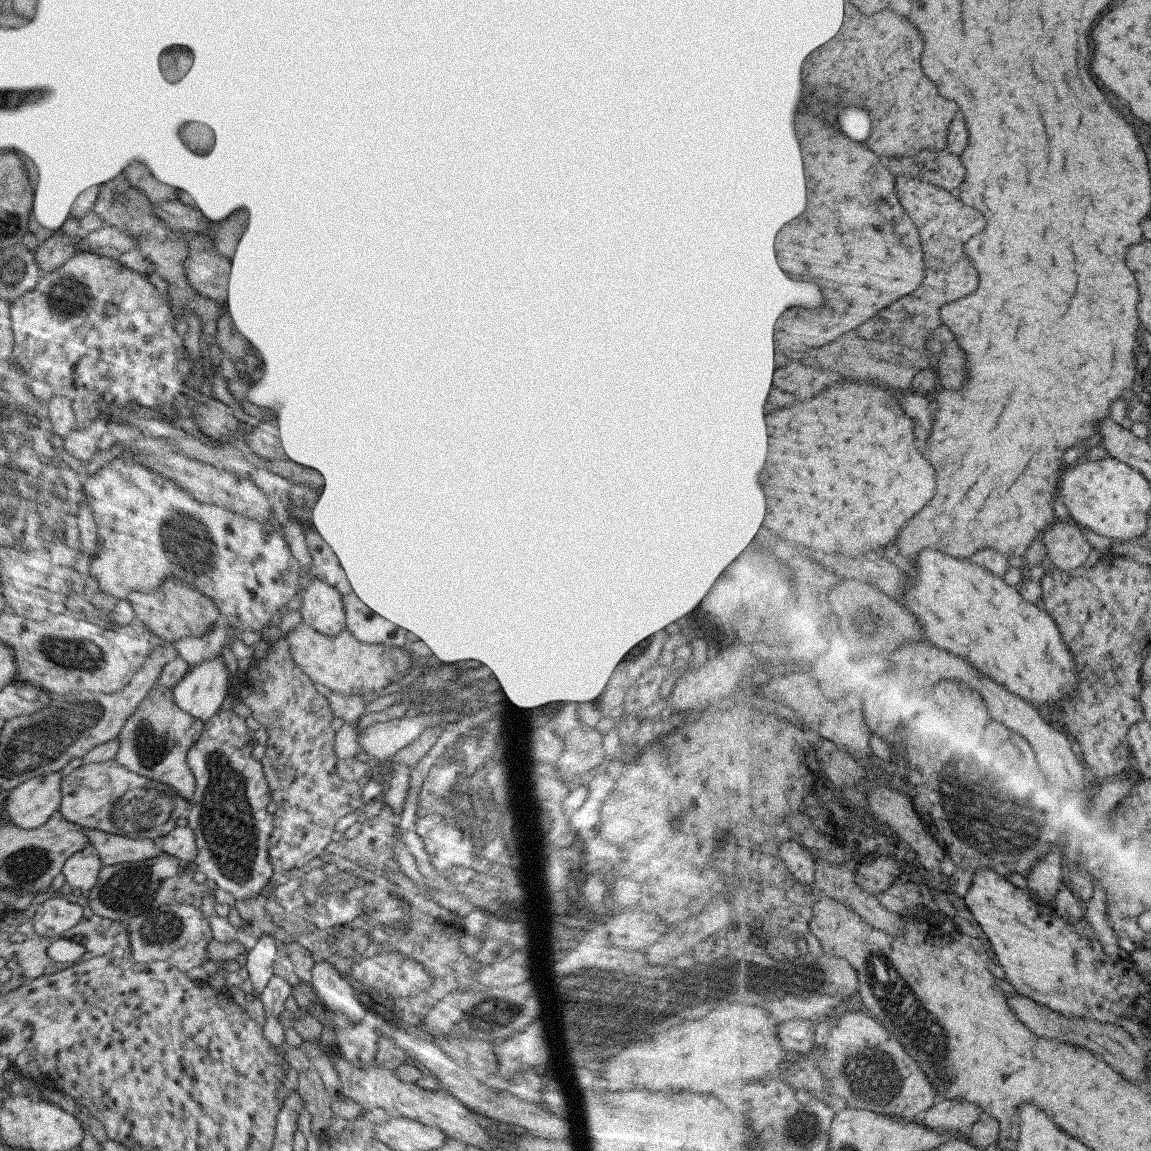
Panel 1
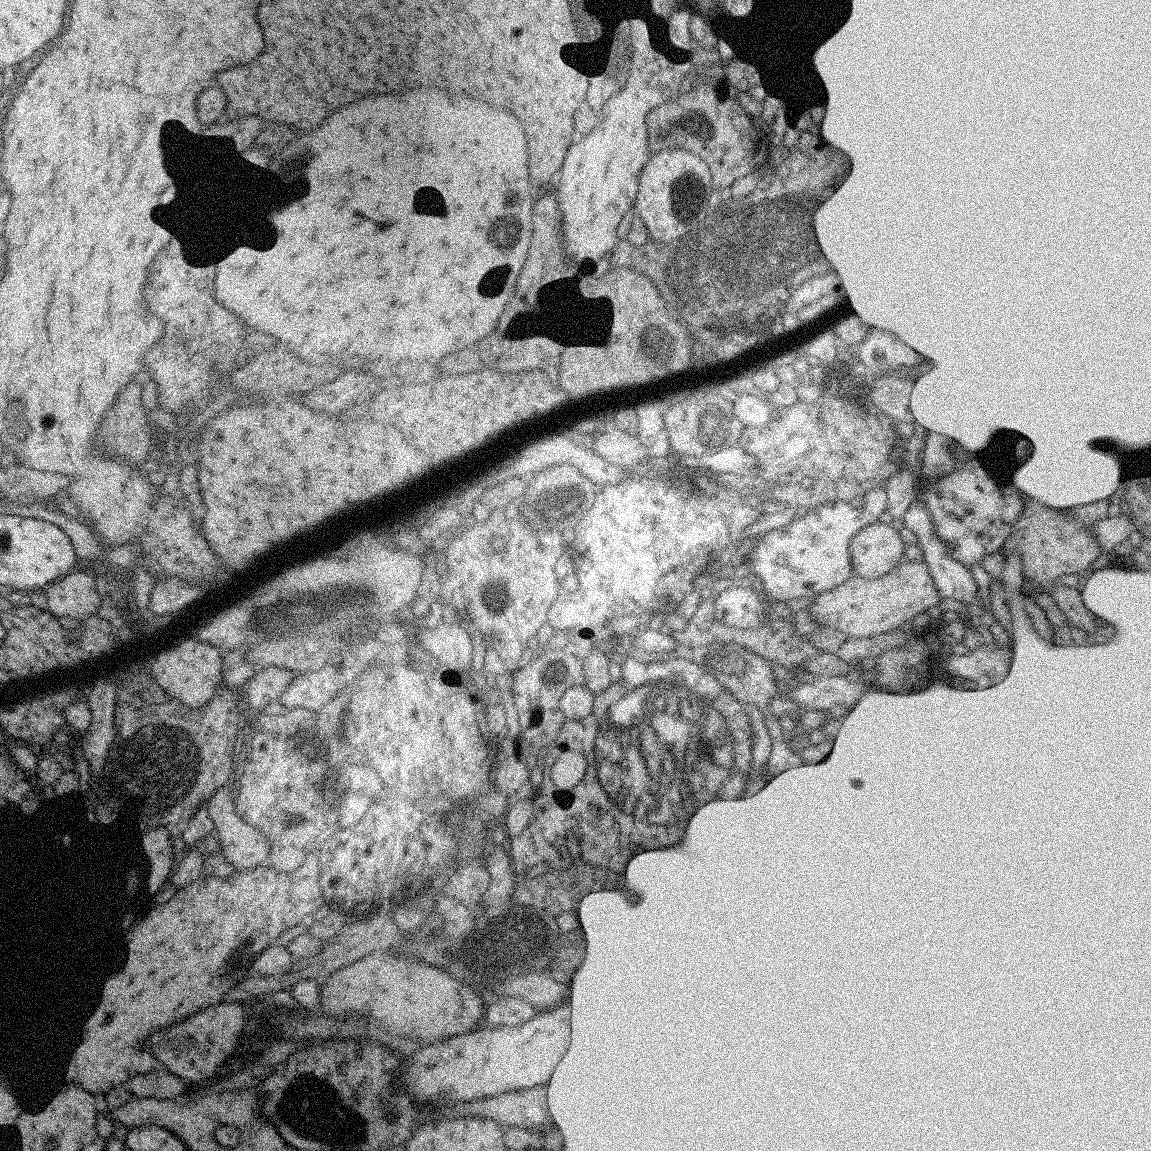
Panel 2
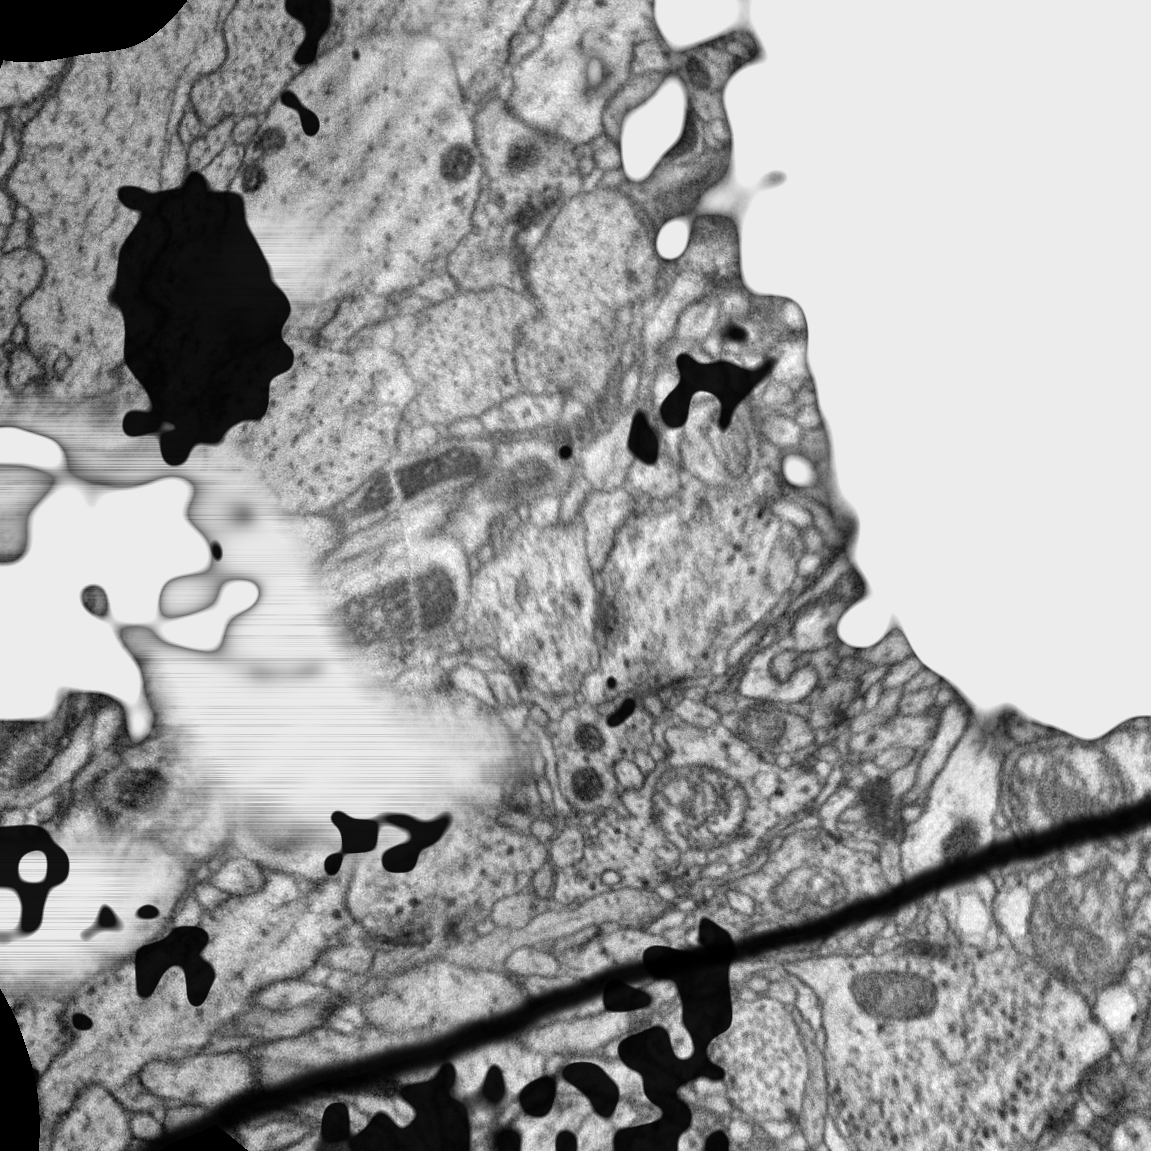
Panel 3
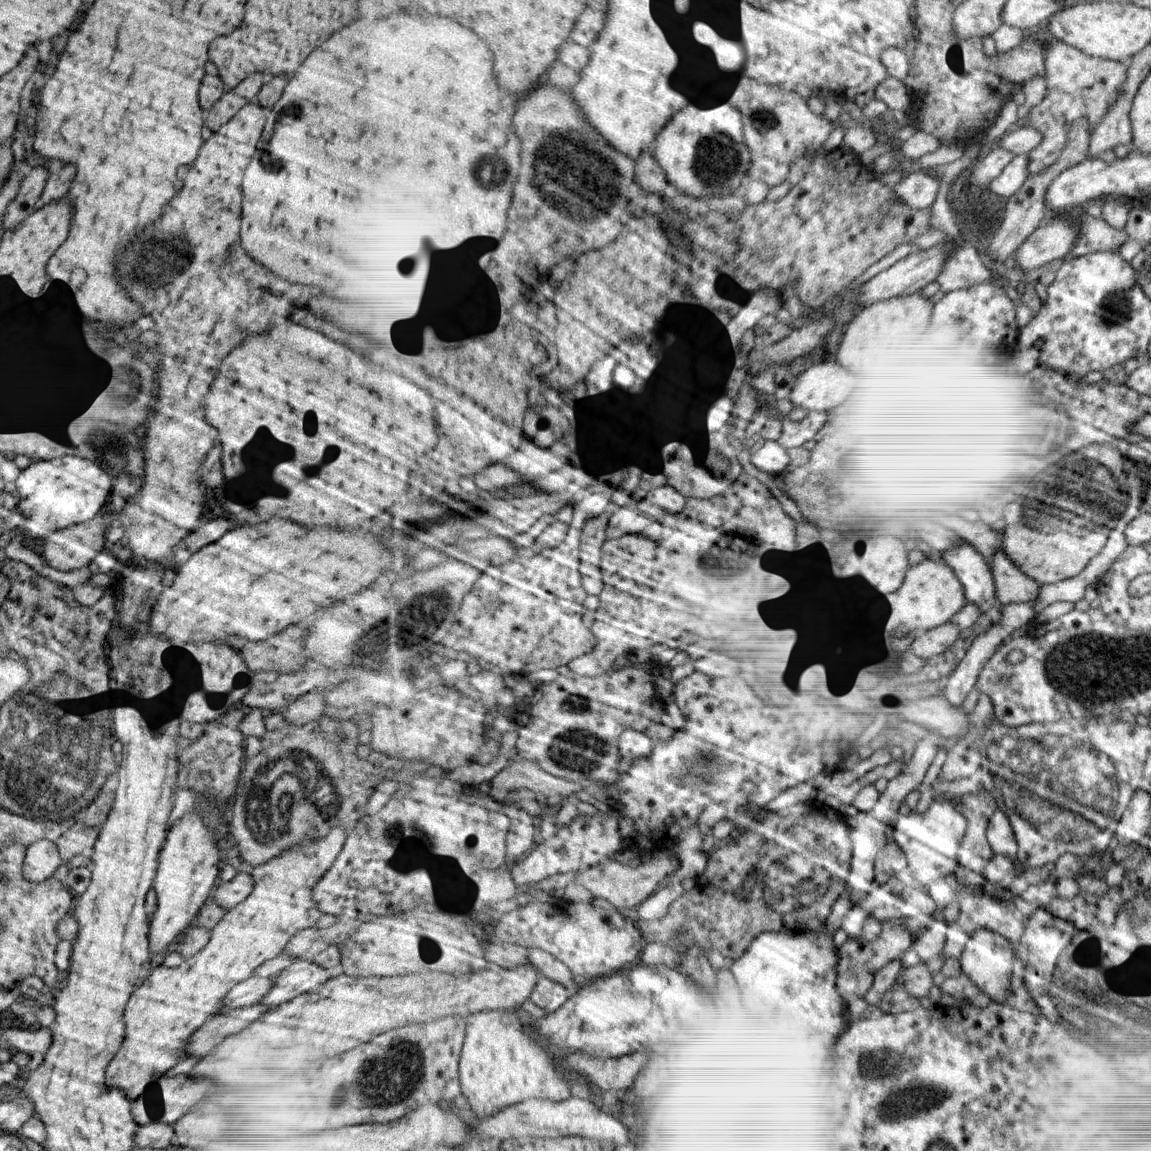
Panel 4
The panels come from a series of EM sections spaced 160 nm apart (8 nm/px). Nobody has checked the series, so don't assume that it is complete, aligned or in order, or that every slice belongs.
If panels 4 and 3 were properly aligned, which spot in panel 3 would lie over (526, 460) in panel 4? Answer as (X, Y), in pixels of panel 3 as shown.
(520, 399)

